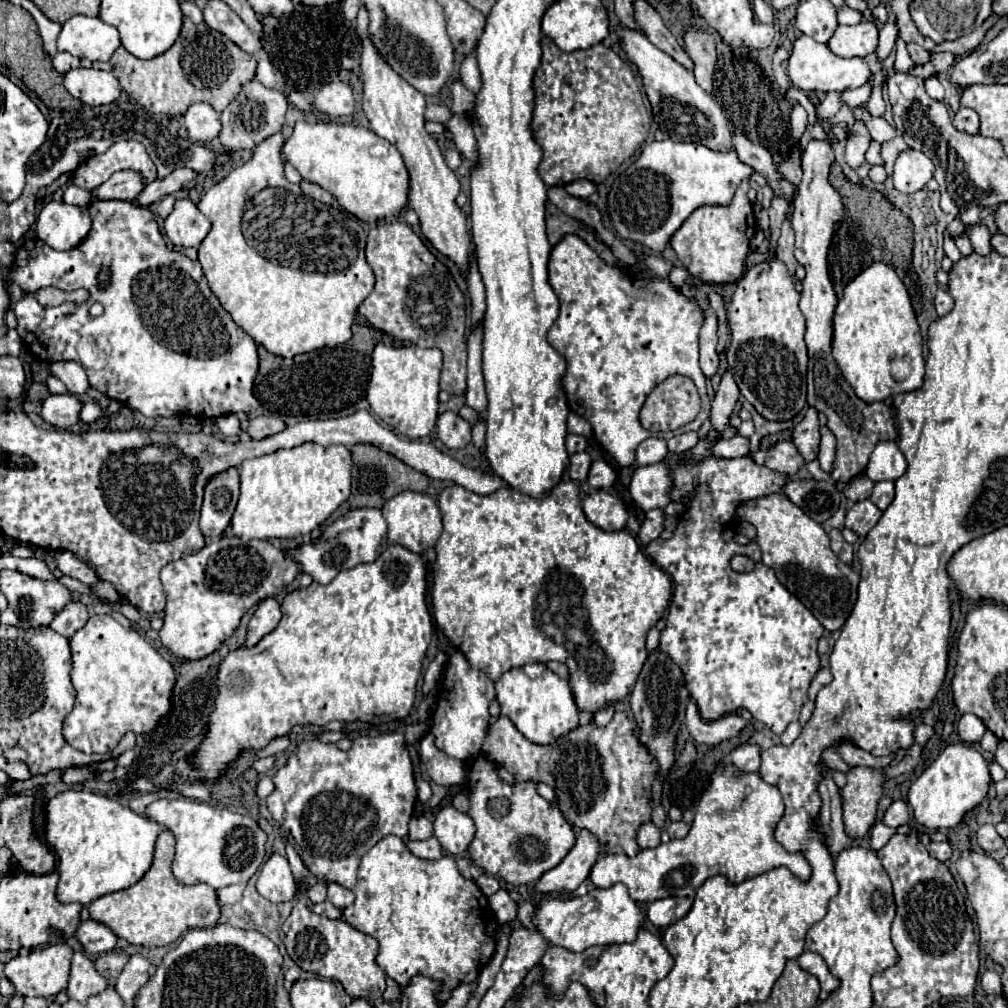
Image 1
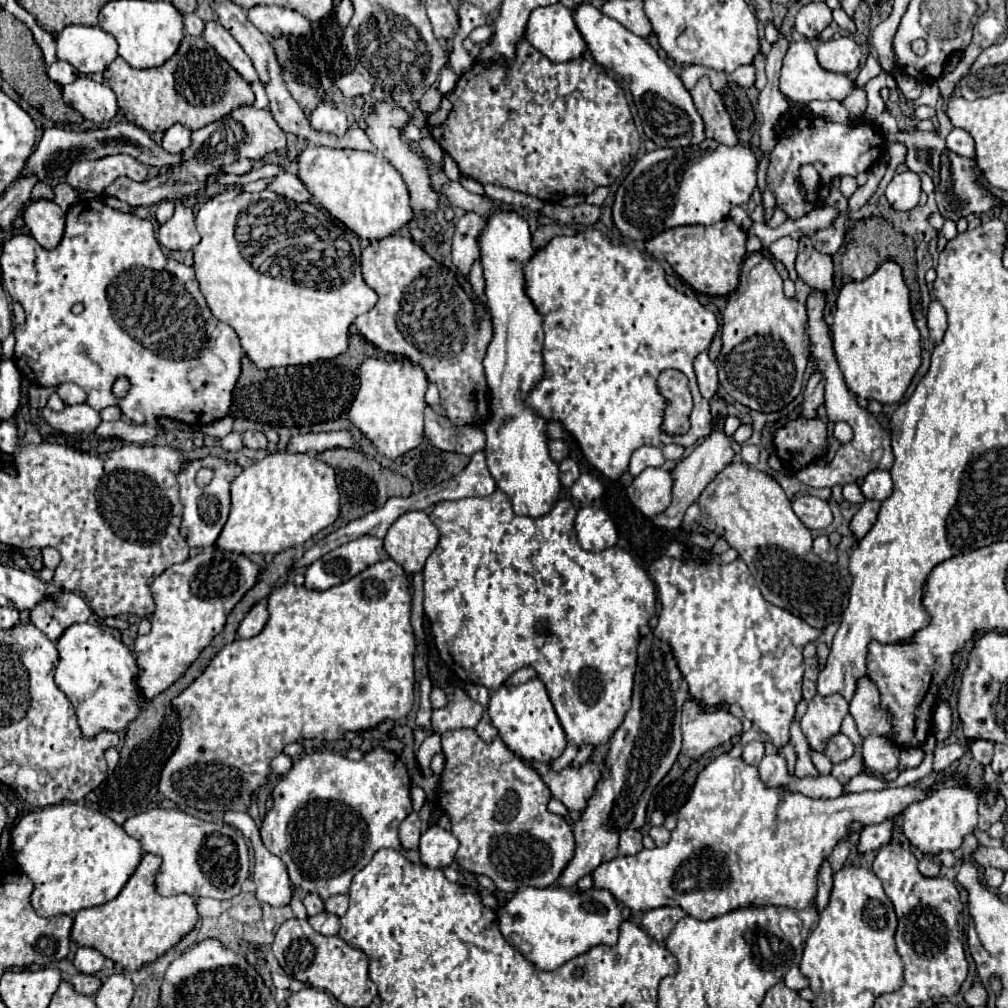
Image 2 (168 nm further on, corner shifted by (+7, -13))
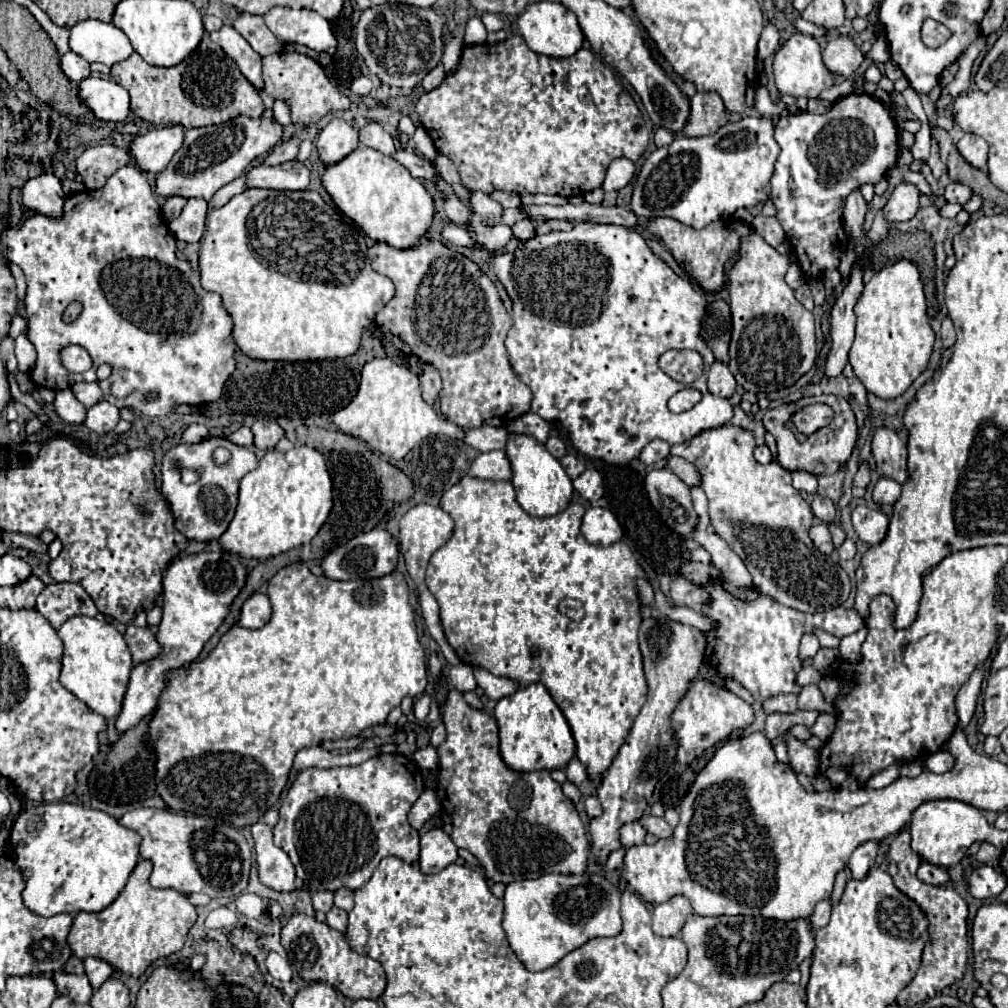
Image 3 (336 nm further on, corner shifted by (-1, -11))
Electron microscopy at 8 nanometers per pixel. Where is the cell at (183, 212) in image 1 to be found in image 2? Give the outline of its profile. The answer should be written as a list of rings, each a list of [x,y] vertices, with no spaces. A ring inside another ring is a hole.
[[[177,203],[175,215],[157,231],[159,245],[169,251],[191,251],[201,241],[201,235],[197,233],[193,219],[193,211],[183,203]]]

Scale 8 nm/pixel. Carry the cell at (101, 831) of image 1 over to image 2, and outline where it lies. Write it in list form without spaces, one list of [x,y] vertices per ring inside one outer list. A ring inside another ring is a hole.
[[[59,803],[35,813],[27,813],[15,825],[11,837],[13,837],[13,851],[17,863],[35,885],[31,903],[41,917],[75,915],[81,909],[103,905],[115,899],[121,893],[121,889],[127,885],[129,877],[135,873],[143,857],[143,847],[139,845],[139,841],[129,837],[121,825],[117,825],[107,815],[79,803]]]

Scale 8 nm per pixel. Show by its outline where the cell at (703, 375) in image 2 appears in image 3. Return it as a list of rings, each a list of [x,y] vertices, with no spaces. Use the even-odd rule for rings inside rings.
[[[715,361],[709,369],[709,381],[707,381],[707,391],[711,391],[713,395],[717,397],[725,397],[729,399],[733,393],[735,393],[735,387],[737,387],[737,381],[735,377],[731,375],[729,367],[725,363],[719,363]]]

